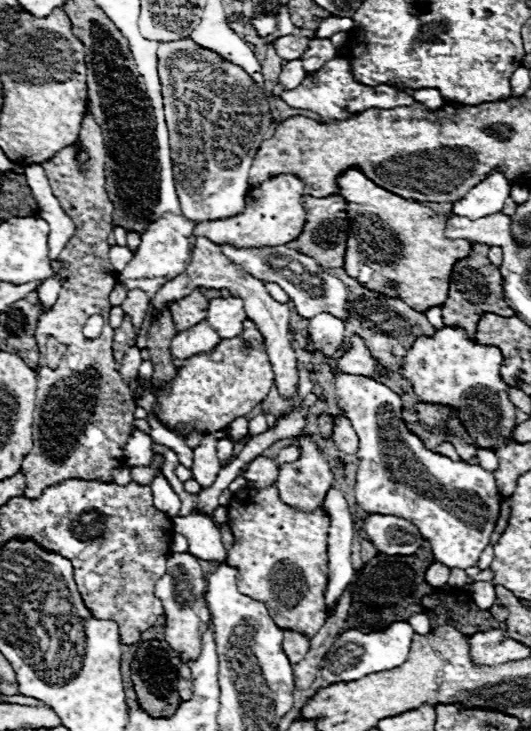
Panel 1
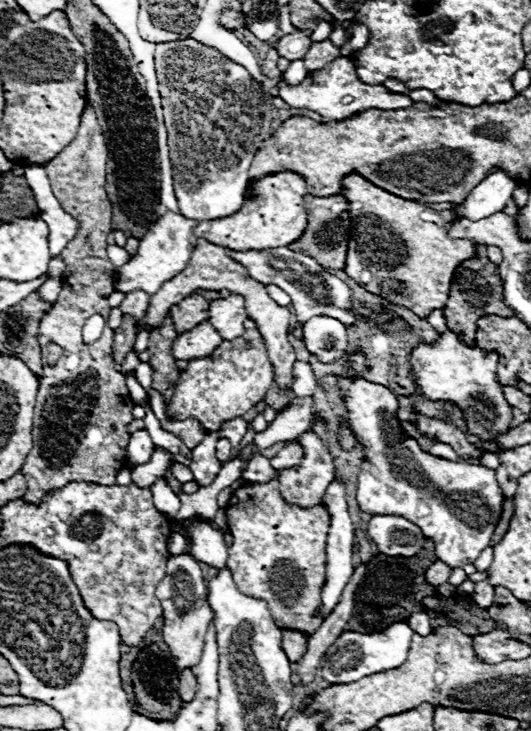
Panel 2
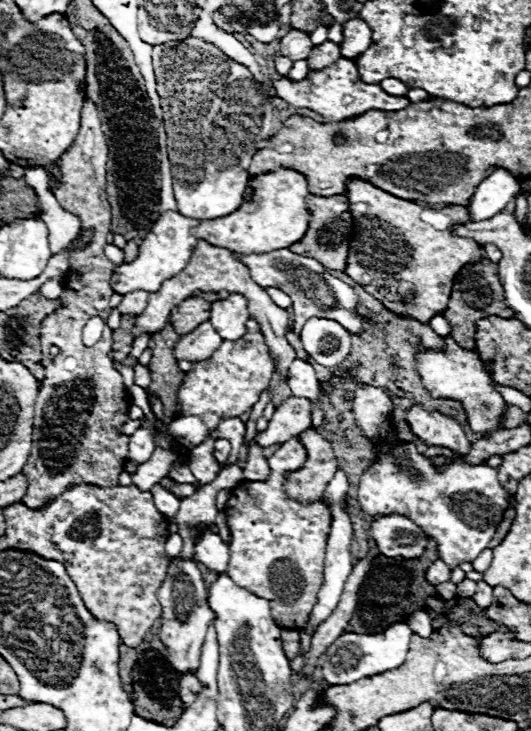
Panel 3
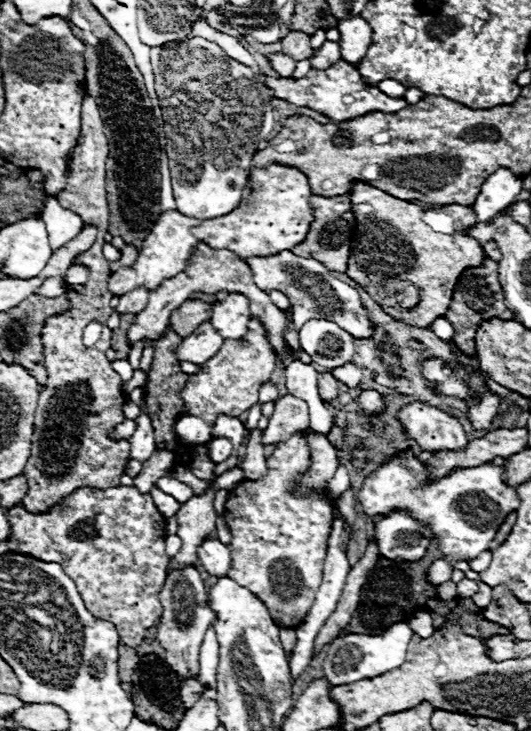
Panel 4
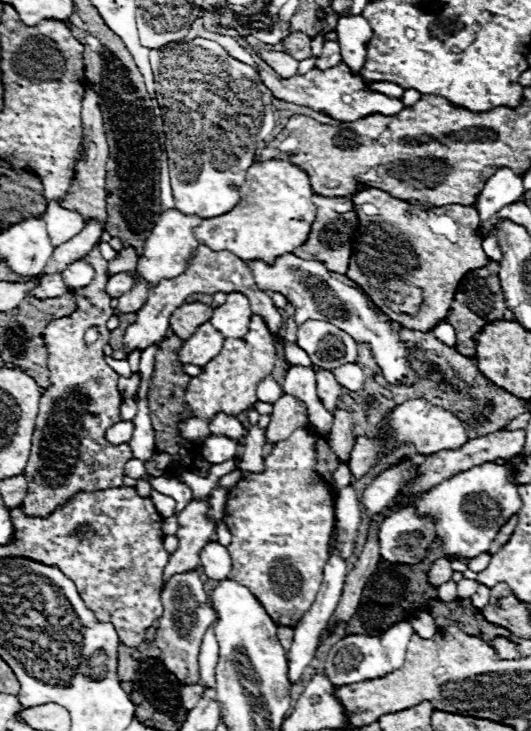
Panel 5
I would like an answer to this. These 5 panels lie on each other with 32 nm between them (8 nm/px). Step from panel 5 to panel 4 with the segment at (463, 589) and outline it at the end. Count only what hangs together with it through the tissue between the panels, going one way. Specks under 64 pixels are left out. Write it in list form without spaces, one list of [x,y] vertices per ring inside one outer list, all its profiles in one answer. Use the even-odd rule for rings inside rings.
[[[464,578],[462,582],[458,582],[458,596],[462,596],[462,598],[470,598],[472,594],[476,594],[476,590],[478,590],[478,582],[476,580]]]

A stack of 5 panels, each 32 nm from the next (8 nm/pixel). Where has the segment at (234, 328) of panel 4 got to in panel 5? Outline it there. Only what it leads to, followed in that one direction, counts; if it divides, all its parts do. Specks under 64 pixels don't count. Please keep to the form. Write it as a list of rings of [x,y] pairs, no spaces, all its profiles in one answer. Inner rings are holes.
[[[230,292],[226,302],[214,308],[210,324],[214,324],[224,338],[242,338],[248,332],[250,318],[252,310],[248,298],[240,292]]]

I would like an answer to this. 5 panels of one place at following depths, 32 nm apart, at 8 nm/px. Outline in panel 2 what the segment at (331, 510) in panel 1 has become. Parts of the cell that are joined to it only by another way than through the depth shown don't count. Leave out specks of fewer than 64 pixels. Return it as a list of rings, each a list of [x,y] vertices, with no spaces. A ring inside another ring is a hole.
[[[334,480],[328,488],[328,492],[324,494],[324,506],[330,514],[330,532],[328,532],[328,560],[326,560],[326,588],[322,588],[322,608],[320,614],[326,618],[330,616],[330,612],[334,610],[334,606],[338,604],[344,586],[348,584],[350,576],[354,574],[354,566],[352,566],[352,542],[354,542],[354,524],[350,520],[348,514],[348,504],[344,498],[344,486],[340,480]]]

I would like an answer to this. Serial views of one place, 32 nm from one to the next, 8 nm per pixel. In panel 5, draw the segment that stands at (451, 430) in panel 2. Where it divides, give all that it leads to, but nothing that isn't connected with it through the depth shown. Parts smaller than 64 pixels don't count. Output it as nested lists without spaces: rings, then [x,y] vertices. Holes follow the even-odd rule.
[[[408,400],[396,406],[390,416],[390,428],[396,430],[398,442],[412,442],[420,454],[434,454],[440,450],[458,450],[468,442],[460,420],[454,414],[438,406],[432,406],[426,400]]]

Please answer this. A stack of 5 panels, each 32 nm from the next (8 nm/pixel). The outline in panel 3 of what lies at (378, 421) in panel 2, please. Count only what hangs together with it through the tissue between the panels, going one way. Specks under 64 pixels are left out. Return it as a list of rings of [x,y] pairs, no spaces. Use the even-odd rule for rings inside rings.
[[[356,382],[356,388],[350,398],[356,426],[362,434],[380,444],[376,448],[376,460],[360,476],[358,486],[358,504],[362,512],[376,514],[402,514],[414,520],[434,542],[438,544],[438,556],[450,568],[460,566],[462,562],[472,562],[482,550],[488,548],[496,526],[502,520],[510,496],[502,490],[496,480],[496,468],[486,464],[442,464],[436,466],[432,458],[426,458],[418,452],[414,442],[400,444],[398,434],[392,428],[392,396],[376,386]]]

